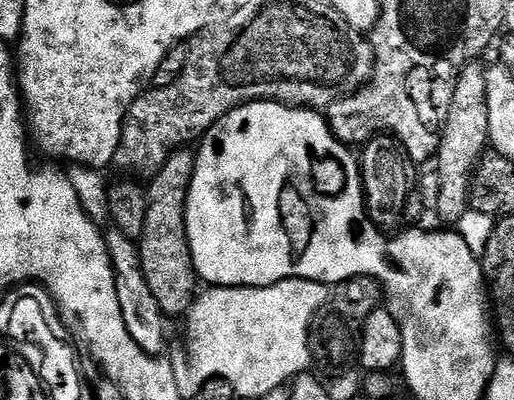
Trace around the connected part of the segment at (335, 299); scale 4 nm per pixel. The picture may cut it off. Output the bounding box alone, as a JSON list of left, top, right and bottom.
[311,277,385,373]

